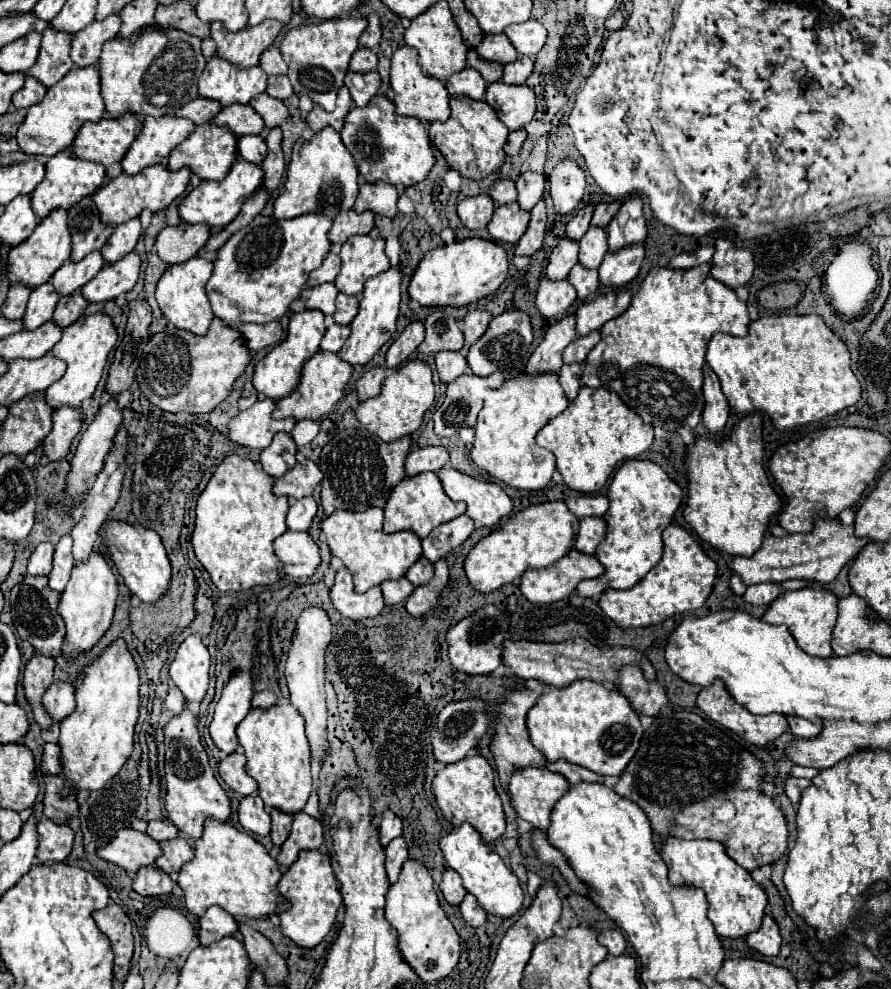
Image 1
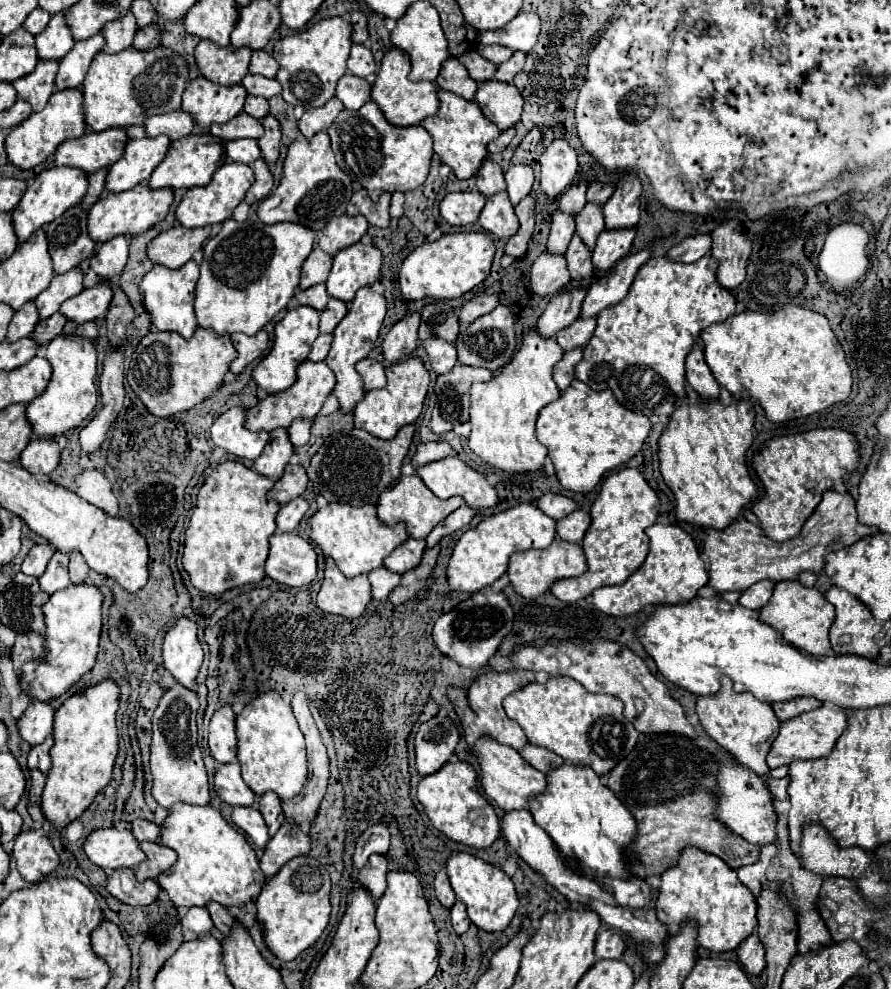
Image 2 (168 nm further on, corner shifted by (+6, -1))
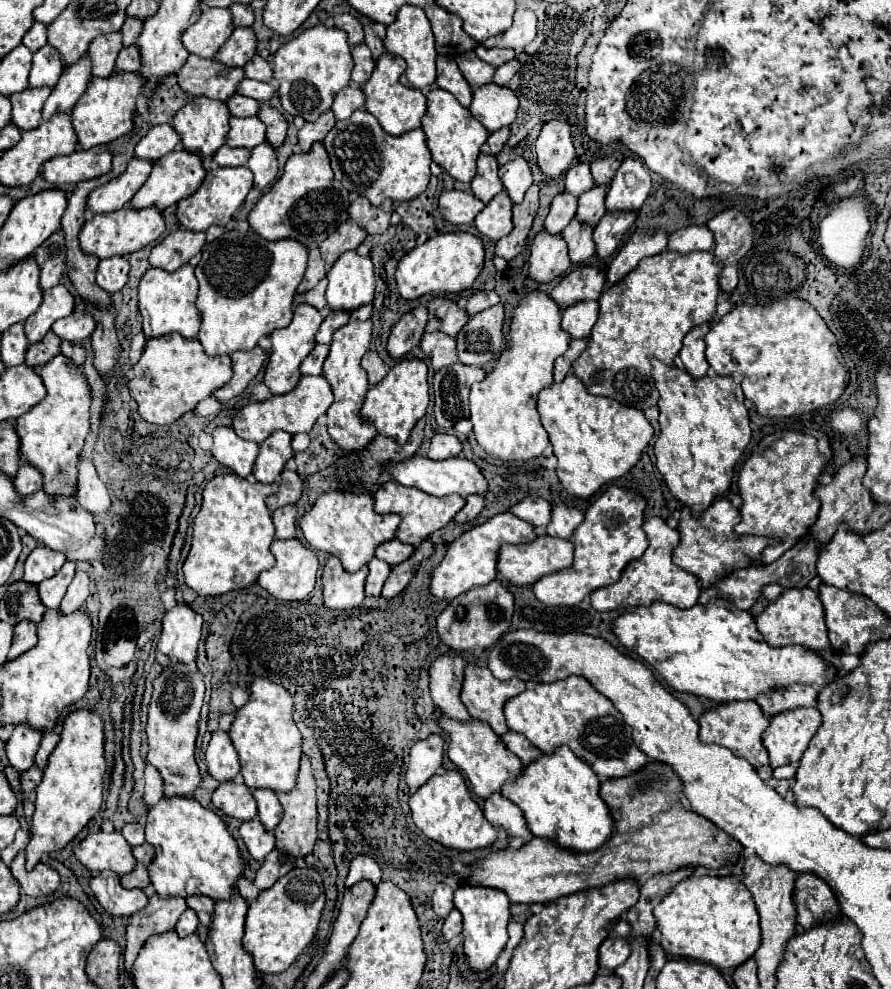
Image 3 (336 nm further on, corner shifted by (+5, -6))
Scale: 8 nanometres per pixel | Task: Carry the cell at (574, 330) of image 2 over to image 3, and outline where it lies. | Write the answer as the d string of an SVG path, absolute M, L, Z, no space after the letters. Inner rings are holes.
M580 302L564 310L562 328L564 332L570 334L572 340L588 338L592 326L596 324L596 318L598 318L598 302Z

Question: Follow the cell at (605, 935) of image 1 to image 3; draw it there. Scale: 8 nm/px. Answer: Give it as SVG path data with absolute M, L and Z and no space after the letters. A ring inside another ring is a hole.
M606 938L600 944L600 968L616 970L620 964L624 964L630 958L630 944L620 938Z

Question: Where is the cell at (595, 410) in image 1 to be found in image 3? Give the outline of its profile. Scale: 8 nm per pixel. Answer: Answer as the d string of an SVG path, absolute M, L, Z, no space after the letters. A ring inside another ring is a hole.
M574 374L540 392L538 414L558 458L556 474L564 490L578 498L590 498L604 484L624 476L640 460L642 450L654 436L654 428L642 410L622 406L612 398L588 394Z

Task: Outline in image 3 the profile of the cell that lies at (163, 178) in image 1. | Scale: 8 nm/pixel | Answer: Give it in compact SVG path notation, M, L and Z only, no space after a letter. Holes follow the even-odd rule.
M124 206L120 210L108 214L96 214L88 220L80 232L80 246L88 254L96 254L98 258L108 258L114 254L130 254L154 242L166 230L166 222L158 208L136 210L132 206Z

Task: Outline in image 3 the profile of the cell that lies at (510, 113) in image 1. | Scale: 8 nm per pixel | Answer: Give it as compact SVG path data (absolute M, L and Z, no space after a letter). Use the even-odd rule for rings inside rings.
M486 84L474 90L470 112L488 128L488 132L496 132L504 126L510 126L516 120L516 110L516 94L506 86Z

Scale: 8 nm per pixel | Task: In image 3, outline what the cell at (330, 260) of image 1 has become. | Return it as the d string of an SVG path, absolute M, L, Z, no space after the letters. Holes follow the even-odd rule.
M310 248L310 260L308 260L308 268L306 274L298 286L298 294L304 294L308 290L312 290L322 278L326 278L326 264L320 256L318 248Z

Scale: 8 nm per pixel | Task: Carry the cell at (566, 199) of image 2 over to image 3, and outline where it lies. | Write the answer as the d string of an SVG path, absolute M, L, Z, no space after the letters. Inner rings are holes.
M576 164L576 166L568 168L568 172L566 172L566 192L568 194L578 198L580 194L590 190L592 186L594 184L592 184L592 174L590 174L588 164Z

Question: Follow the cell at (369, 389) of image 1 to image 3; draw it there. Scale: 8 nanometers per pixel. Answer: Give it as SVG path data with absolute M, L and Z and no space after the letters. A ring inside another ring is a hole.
M366 352L364 358L362 358L362 368L366 370L368 374L368 382L370 386L376 386L384 376L386 376L386 366L382 362L382 358L376 354L376 352Z

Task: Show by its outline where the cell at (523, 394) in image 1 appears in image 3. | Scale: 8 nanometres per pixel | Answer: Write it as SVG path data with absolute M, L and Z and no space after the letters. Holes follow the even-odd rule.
M542 292L522 298L510 324L508 348L500 354L494 370L470 388L470 420L482 450L504 462L532 460L544 454L550 444L544 432L536 402L540 390L552 384L554 360L568 350L568 334L560 328L560 310L554 300Z

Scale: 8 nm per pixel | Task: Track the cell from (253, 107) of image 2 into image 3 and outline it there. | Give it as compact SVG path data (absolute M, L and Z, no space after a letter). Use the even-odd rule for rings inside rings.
M234 94L226 104L228 104L232 116L242 116L242 118L258 116L258 110L260 110L260 102L258 100L242 96L242 94Z

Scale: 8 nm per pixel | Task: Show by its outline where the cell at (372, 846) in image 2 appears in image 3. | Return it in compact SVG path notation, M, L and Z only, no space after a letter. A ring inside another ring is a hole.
M358 854L352 864L350 864L350 872L348 872L348 878L346 878L346 886L352 886L360 880L370 880L374 884L378 884L382 878L382 868L380 864L368 856L368 854Z

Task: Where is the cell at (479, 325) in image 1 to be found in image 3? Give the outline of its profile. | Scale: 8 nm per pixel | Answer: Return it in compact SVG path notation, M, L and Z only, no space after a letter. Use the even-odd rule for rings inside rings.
M482 290L482 292L476 292L474 296L470 296L470 300L466 304L466 312L468 312L468 316L474 316L474 314L478 314L478 312L482 312L482 310L486 310L498 302L500 302L500 298L496 292Z

